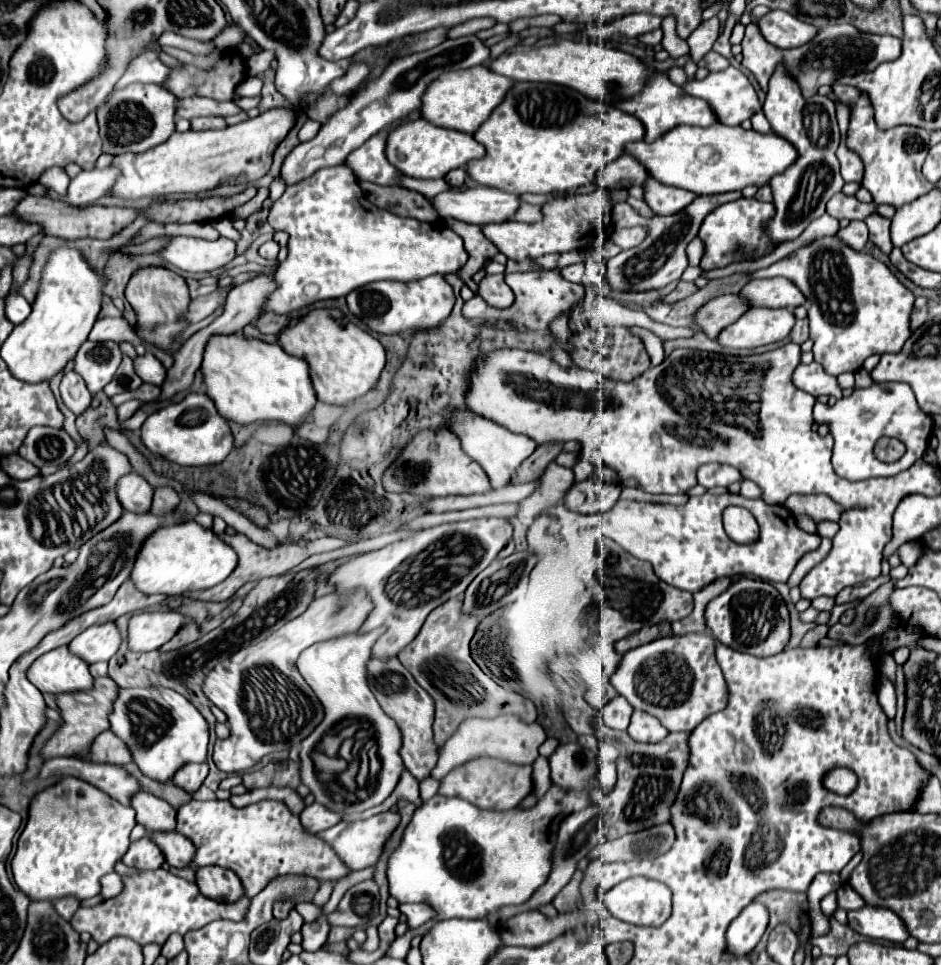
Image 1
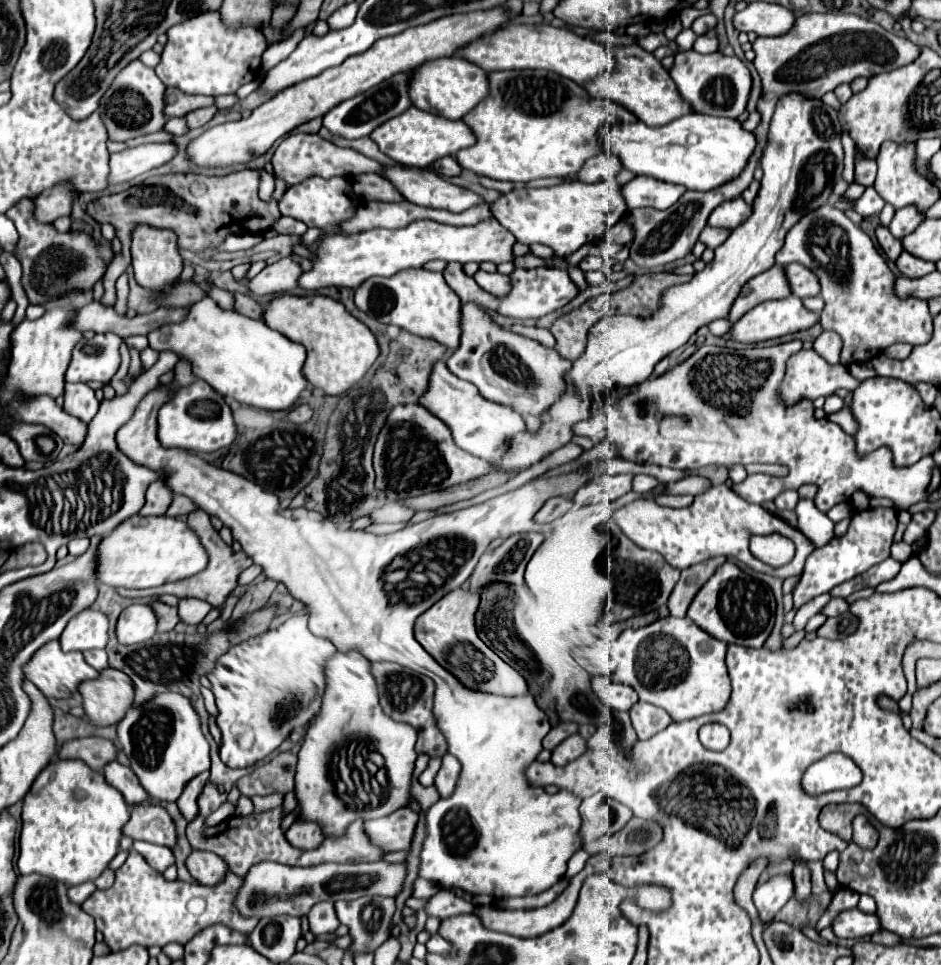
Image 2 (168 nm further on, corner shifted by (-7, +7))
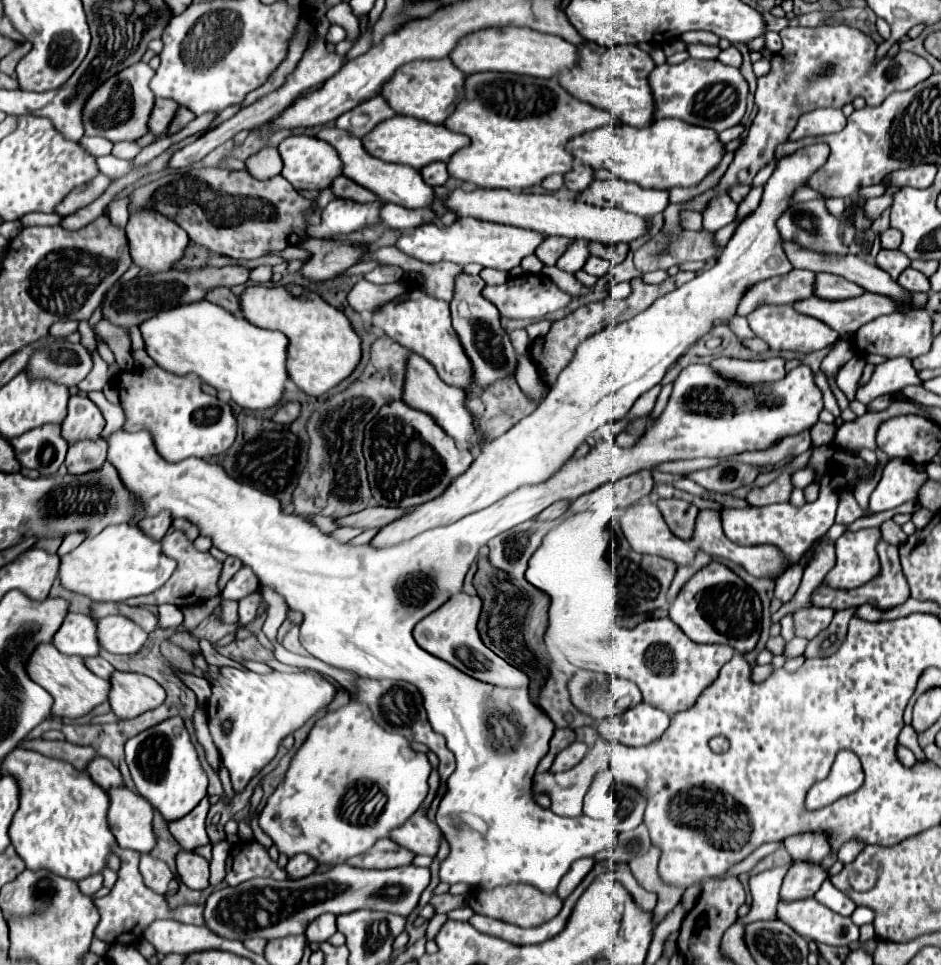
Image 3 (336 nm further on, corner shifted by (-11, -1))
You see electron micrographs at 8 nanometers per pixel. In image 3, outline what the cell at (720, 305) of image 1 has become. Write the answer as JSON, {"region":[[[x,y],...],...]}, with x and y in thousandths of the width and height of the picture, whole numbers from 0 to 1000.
{"region":[[[842,279],[835,285],[818,287],[793,302],[784,316],[784,326],[795,326],[810,316],[835,316],[863,308],[865,283],[857,279]]]}

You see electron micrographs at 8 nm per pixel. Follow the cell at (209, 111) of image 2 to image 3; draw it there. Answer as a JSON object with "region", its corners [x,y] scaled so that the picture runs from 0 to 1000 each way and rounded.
{"region":[[[191,111],[189,113],[189,117],[187,117],[187,121],[185,121],[185,125],[181,127],[181,132],[179,132],[179,138],[183,140],[183,138],[189,138],[193,132],[198,132],[202,125],[206,125],[208,123],[208,119],[202,115],[202,113],[198,113],[198,111]]]}

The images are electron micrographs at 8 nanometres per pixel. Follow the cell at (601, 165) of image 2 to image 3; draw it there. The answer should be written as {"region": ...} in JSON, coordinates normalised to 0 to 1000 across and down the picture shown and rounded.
{"region":[[[610,169],[610,175],[599,183],[601,185],[601,196],[610,200],[618,200],[627,190],[633,185],[631,175],[623,173],[621,169]]]}

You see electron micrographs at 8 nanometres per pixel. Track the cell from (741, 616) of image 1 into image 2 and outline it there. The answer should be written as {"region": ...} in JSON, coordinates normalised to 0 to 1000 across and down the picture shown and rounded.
{"region":[[[767,583],[761,594],[746,606],[746,610],[738,617],[729,639],[735,641],[746,654],[769,666],[782,666],[789,670],[810,670],[816,656],[823,648],[823,617],[820,612],[806,600],[799,600],[795,594],[786,592],[780,583]]]}

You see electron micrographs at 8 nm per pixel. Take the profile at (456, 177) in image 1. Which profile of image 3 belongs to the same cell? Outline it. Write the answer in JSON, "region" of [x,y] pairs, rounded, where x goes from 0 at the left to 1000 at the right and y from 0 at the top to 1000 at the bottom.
{"region":[[[457,169],[451,175],[446,175],[446,179],[453,185],[453,190],[457,190],[459,194],[472,192],[476,188],[476,183],[478,183],[476,175],[474,175],[474,169]]]}

